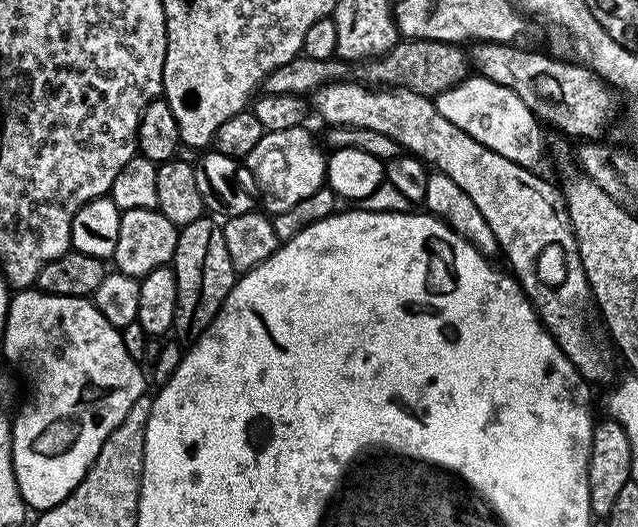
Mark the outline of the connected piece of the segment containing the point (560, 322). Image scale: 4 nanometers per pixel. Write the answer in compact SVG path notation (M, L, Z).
M351 78L338 80L321 86L314 92L313 108L314 111L315 108L319 111L324 125L377 130L377 134L386 134L388 138L393 138L393 142L397 142L404 153L419 157L434 171L453 178L453 182L457 182L457 186L461 186L461 190L469 194L473 206L481 210L481 218L489 222L489 230L493 230L493 238L497 238L499 243L499 252L507 259L506 267L523 287L537 318L545 326L553 342L557 342L559 349L567 355L569 362L573 362L573 366L583 375L588 385L610 385L616 379L617 352L597 323L597 305L591 295L585 270L581 266L581 254L577 250L573 226L569 222L567 203L558 183L550 184L545 177L538 176L538 171L522 168L517 162L509 162L509 158L501 158L501 154L489 150L489 146L481 146L477 138L469 138L469 134L465 134L461 126L453 126L449 118L444 118L432 97L422 96L408 88L392 90L361 84Z

